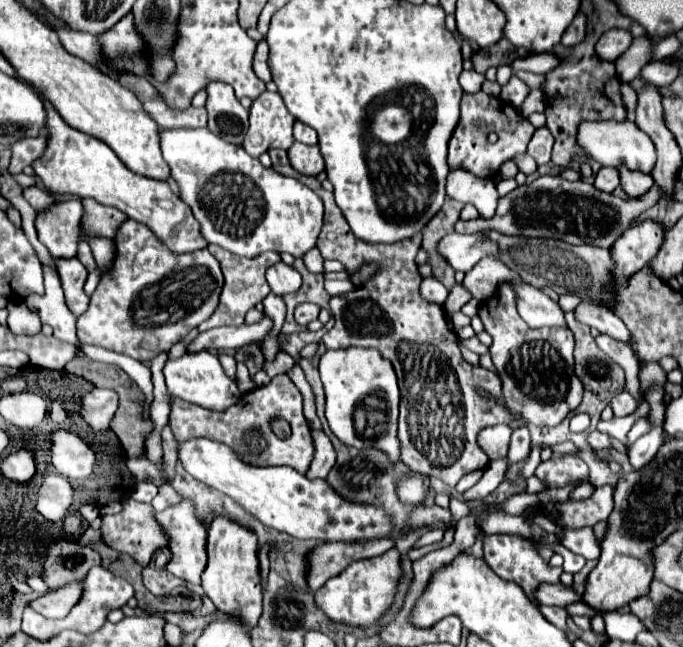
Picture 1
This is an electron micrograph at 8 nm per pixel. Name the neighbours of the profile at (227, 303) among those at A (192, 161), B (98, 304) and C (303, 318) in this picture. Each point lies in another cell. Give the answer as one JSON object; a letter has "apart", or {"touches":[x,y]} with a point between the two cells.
{"A":{"touches":[243,256]},"B":{"touches":[222,286]},"C":"apart"}

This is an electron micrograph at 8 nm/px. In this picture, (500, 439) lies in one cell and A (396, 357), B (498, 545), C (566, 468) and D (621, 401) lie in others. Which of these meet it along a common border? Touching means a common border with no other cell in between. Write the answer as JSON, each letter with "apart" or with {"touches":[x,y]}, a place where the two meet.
{"A":{"touches":[480,444]},"B":"apart","C":"apart","D":"apart"}

